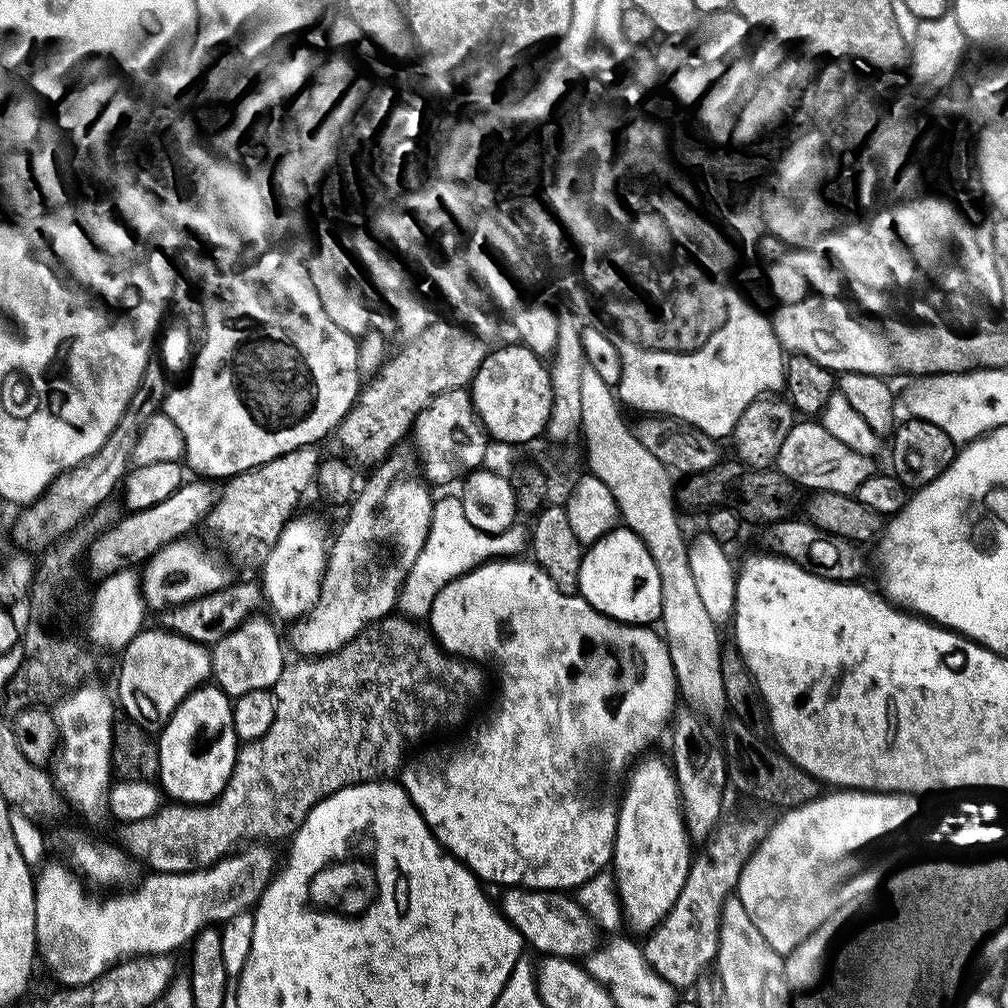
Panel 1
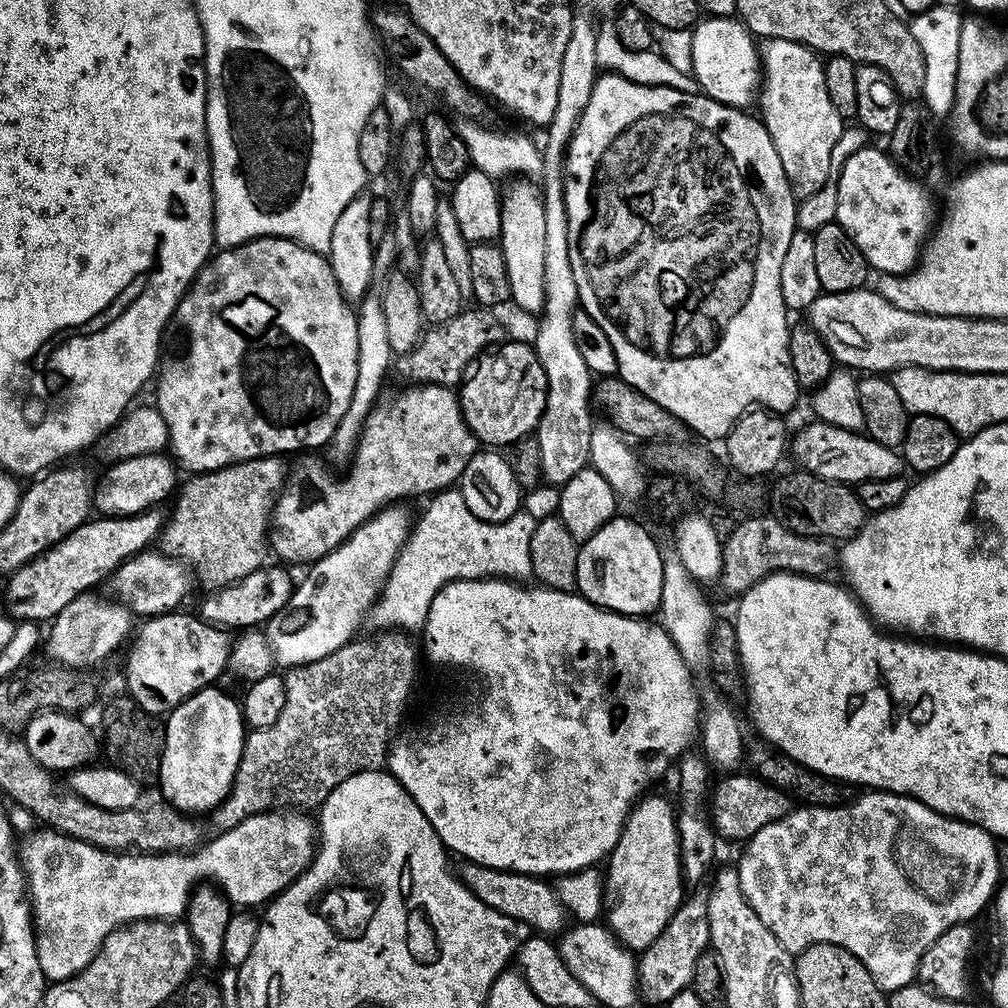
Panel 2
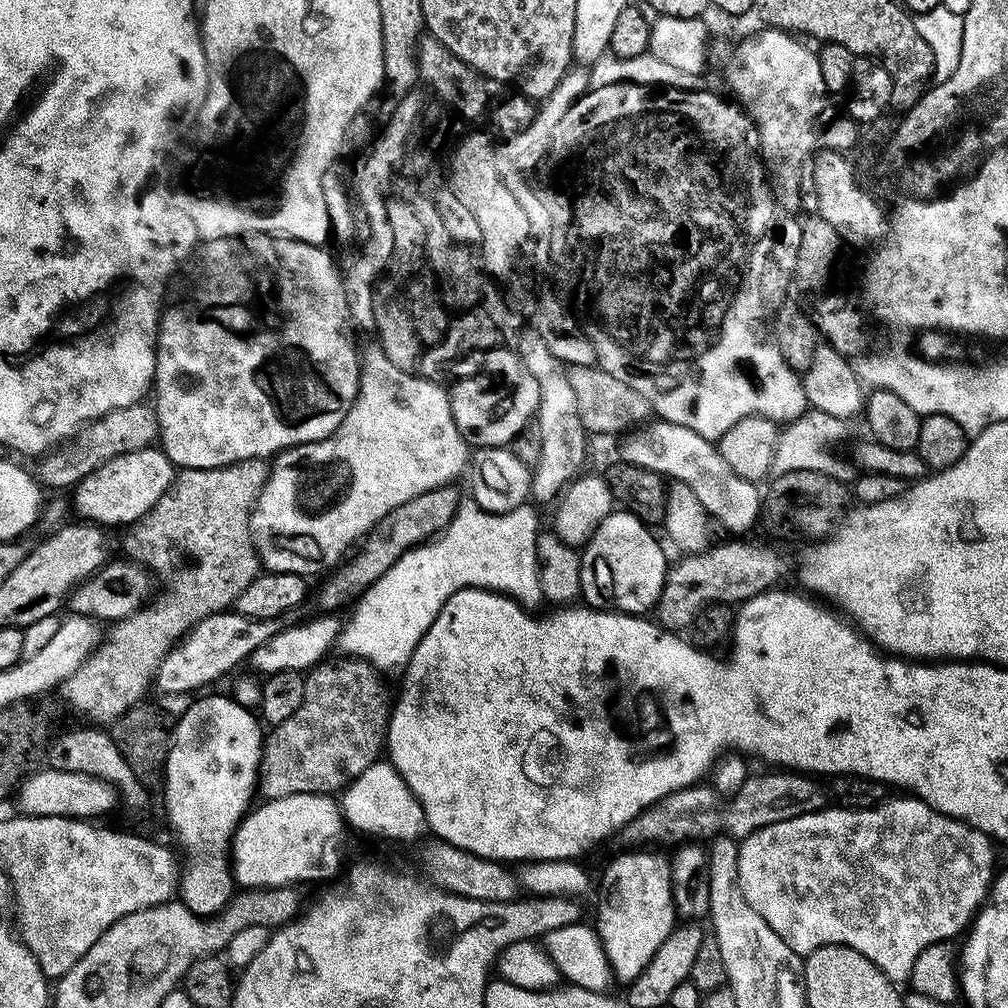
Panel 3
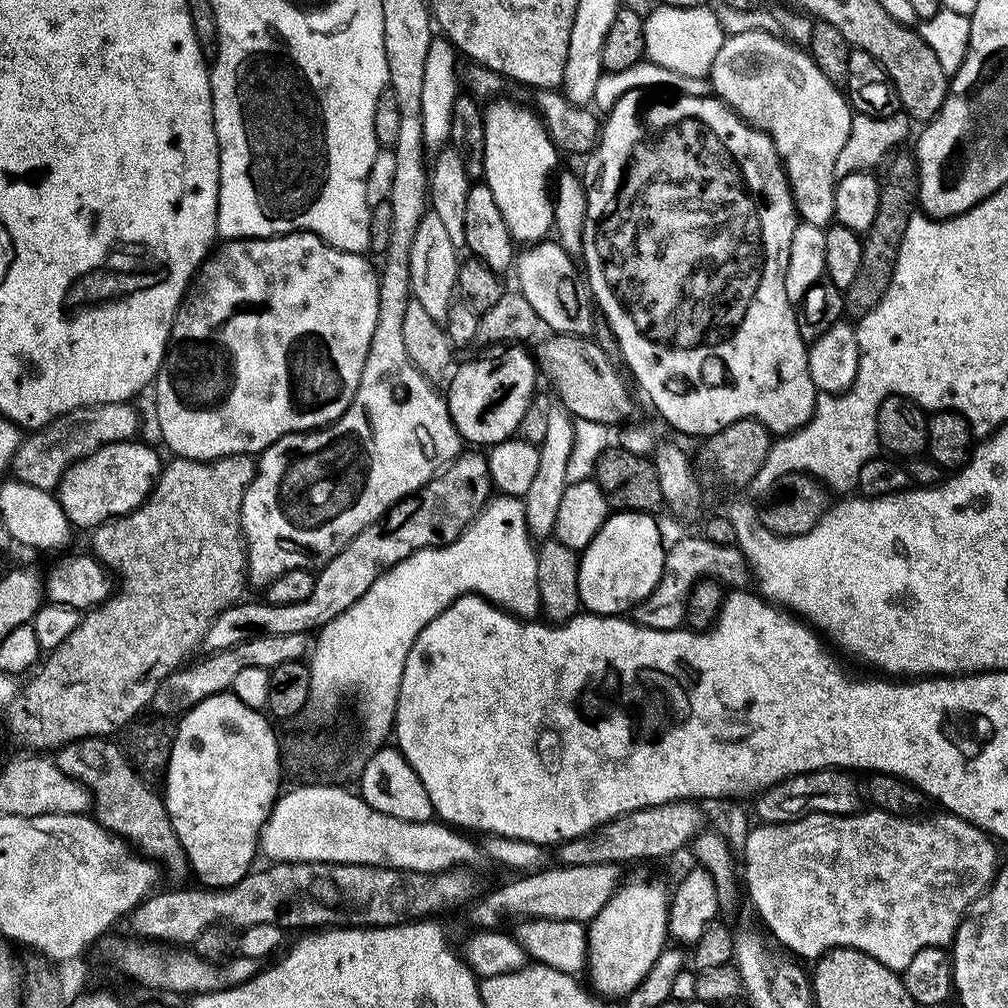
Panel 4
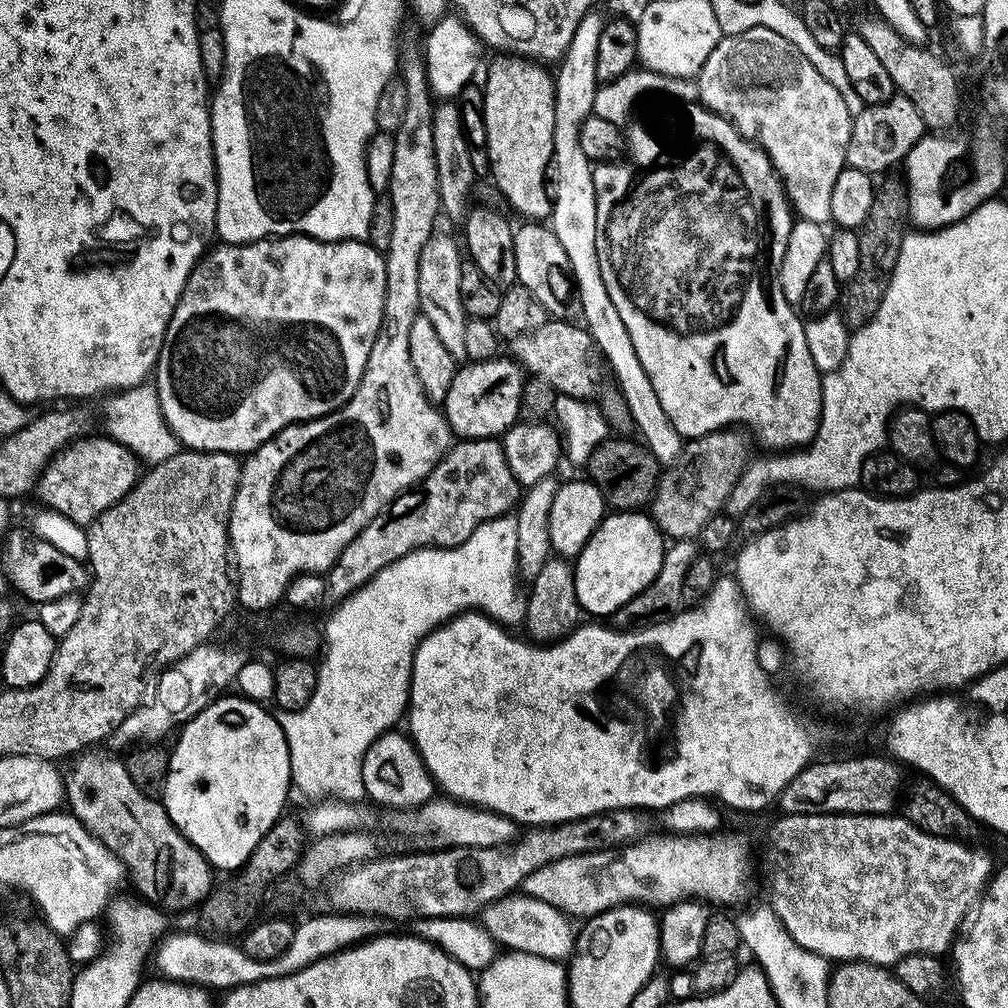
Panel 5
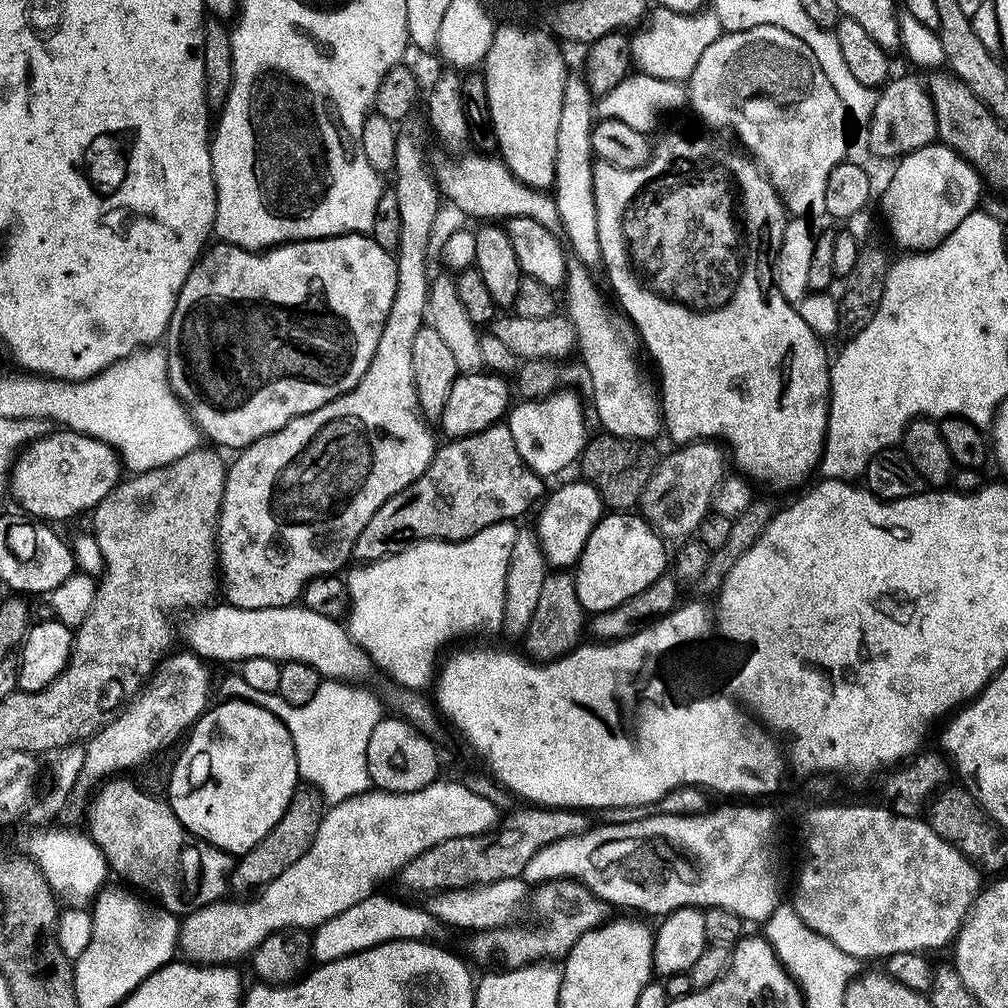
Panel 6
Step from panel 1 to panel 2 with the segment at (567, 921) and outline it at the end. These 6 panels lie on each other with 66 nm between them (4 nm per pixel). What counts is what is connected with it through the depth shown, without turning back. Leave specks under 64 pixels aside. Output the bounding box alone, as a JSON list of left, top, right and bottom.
[458,862,566,934]

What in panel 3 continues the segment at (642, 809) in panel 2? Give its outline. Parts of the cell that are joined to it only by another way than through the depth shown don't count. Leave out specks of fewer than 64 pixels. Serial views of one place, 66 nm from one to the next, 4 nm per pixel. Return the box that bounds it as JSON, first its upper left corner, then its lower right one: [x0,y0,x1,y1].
[594,850,678,982]

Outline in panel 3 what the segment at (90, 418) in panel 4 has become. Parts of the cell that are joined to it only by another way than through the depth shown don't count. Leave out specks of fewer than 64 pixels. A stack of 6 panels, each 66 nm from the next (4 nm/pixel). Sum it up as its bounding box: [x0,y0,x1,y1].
[34,402,160,489]

